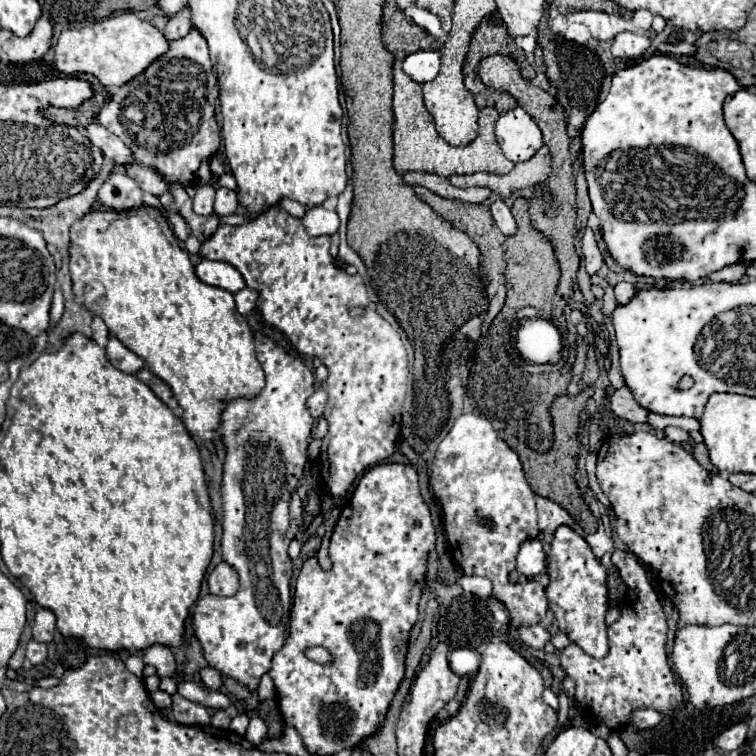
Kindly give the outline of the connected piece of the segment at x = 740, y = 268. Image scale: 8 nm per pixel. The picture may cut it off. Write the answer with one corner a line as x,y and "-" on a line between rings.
732,264
732,266
726,266
718,272
712,272
708,276
708,280
712,282
740,282
744,278
744,264

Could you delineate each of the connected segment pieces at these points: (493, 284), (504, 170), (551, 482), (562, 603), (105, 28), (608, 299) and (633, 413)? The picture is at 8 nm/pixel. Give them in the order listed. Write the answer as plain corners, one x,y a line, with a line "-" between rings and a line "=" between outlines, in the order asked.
414,186
414,192
436,212
440,214
444,220
448,220
450,224
454,224
458,230
466,232
472,242
476,242
476,246
480,248
480,274
482,274
482,280
486,284
486,290
488,290
488,310
485,312
484,319
488,321
488,324
498,316
498,312
502,310
506,299
506,284
504,278
504,270
506,268
506,262
504,260
504,252
502,252
502,244
506,240
506,236
496,228
494,220
492,220
492,214
490,210
484,206
484,204
466,204
466,202
460,202
460,200
446,200
446,198
440,198
432,192
428,192
426,188
422,186
=
394,62
394,170
404,176
406,172
428,172
438,176
452,176
452,174
474,174
474,172
488,172
488,174
508,174
514,164
508,162
494,138
494,124
498,120
498,112
494,108
482,108
478,116
478,136
464,148
450,146
444,142
436,128
430,112
422,102
422,86
410,80
400,62
=
578,394
578,396
558,396
558,398
554,400
552,409
550,409
554,440
552,448
550,448
548,452
544,452
544,454
532,452
532,449
523,442
519,442
514,450
516,450
522,466
524,466
524,474
526,474
526,480
528,480
530,488
532,488
538,496
550,498
550,500
554,500
556,504
560,504
560,506
578,522
578,526
580,526
586,534
594,534
596,528
598,528
598,522
596,522
596,518
592,516
592,512
588,510
586,502
582,500
580,490
578,490
576,480
574,480
574,472
576,472
576,458
574,458
574,456
578,456
578,452
580,452
578,428
580,428
580,410
584,408
584,400
586,400
584,394
=
560,526
550,544
546,570
550,576
550,584
546,586
546,598
556,618
558,630
564,632
586,654
594,658
604,658
608,654
608,638
604,624
604,616
608,610
608,594
604,566
600,564
600,560
596,560
582,536
578,536
568,526
=
124,12
120,16
102,18
82,28
64,30
54,44
54,64
60,72
68,76
76,72
92,74
100,80
104,88
116,88
144,72
166,50
168,42
158,28
140,20
134,12
=
608,286
608,288
604,290
604,306
602,306
604,316
610,316
616,306
618,306
618,304
616,304
616,298
614,298
614,288
=
622,386
620,390
616,390
610,398
612,402
612,412
632,424
648,424
648,412
644,408
640,408
640,404
636,404
636,400
632,398
632,392
628,392
626,386

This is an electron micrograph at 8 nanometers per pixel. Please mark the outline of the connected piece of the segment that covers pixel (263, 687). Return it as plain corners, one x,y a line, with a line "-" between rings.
264,674
260,680
260,686
258,686
258,702
270,700
270,698
276,698
276,686
274,686
272,678
268,674

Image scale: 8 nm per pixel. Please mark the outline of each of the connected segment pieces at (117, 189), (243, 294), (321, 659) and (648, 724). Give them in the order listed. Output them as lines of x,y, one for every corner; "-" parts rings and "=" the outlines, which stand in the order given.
110,172
108,180
104,180
100,186
96,200
100,206
108,210
116,210
116,212
124,212
124,210
132,210
140,206
152,206
152,208
164,210
156,196
144,192
136,184
136,180
120,172
=
242,288
242,290
238,290
238,292
234,294
234,300
236,300
238,312
246,316
246,314
254,308
256,298
258,298
258,294
256,294
252,288
=
314,646
314,648
306,648
306,652
304,652
310,660
314,660
314,662
318,662
318,664
328,664
328,660
330,660
330,652
326,650
326,648
322,648
322,646
=
636,710
636,712
632,712
632,726
636,726
636,728
654,728
658,722
662,720
662,716
660,716
660,712
656,712
656,710

